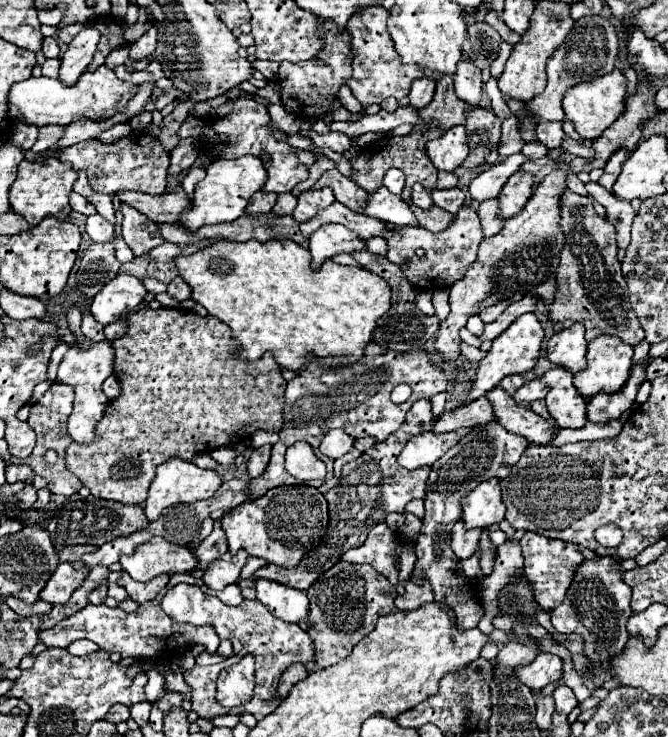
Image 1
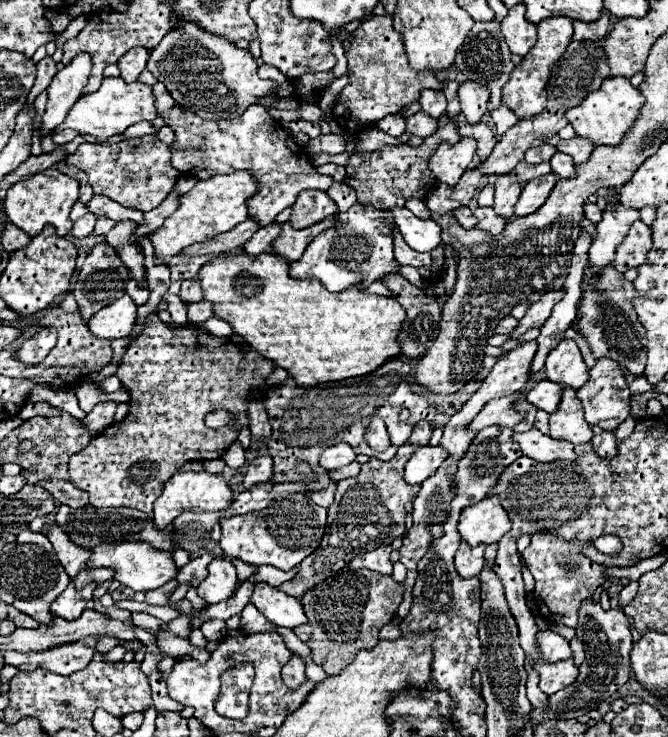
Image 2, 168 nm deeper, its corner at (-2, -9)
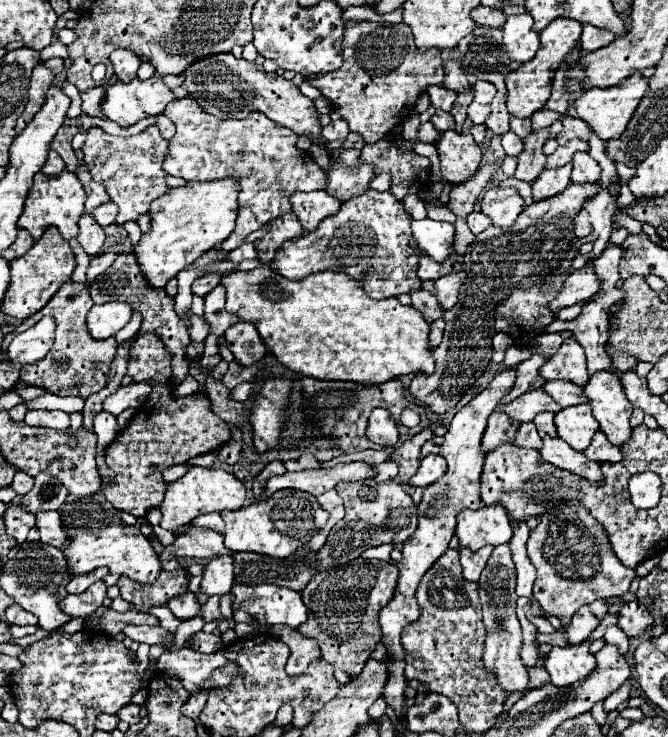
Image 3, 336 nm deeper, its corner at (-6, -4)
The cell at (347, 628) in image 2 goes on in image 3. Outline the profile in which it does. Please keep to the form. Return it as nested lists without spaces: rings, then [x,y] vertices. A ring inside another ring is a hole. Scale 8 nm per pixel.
[[[362,558],[316,574],[302,590],[302,600],[308,608],[308,620],[298,628],[300,634],[318,642],[322,660],[354,678],[360,674],[364,662],[382,640],[378,612],[394,598],[396,582],[396,564],[376,560],[368,562]]]

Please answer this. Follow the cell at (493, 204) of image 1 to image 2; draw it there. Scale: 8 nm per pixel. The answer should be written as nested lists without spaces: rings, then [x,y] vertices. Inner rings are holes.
[[[502,175],[496,181],[496,195],[494,195],[494,211],[502,217],[512,217],[514,215],[514,205],[520,197],[522,183],[512,177],[512,175]]]

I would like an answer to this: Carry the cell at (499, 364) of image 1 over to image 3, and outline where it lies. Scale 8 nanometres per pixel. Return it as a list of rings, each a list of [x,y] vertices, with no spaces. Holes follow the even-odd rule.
[[[512,366],[508,370],[502,370],[494,376],[494,380],[478,394],[474,396],[460,412],[456,412],[456,416],[452,418],[448,432],[444,434],[444,444],[440,454],[448,460],[448,470],[446,474],[438,480],[432,482],[430,486],[424,488],[424,496],[422,502],[418,506],[418,528],[416,532],[404,542],[402,548],[402,560],[396,564],[400,570],[400,578],[398,578],[398,586],[396,586],[396,594],[394,600],[388,602],[388,606],[384,606],[384,610],[380,610],[380,628],[382,628],[382,642],[388,648],[388,654],[392,658],[392,666],[390,666],[390,678],[384,686],[384,698],[388,702],[388,706],[392,706],[396,710],[398,716],[404,718],[404,690],[406,690],[406,678],[404,678],[404,648],[400,646],[400,632],[406,624],[414,622],[416,616],[420,616],[414,592],[416,586],[420,582],[420,578],[424,576],[424,572],[428,570],[428,566],[432,566],[432,562],[436,562],[436,558],[440,558],[440,554],[444,554],[452,534],[454,534],[454,526],[456,526],[456,516],[460,514],[460,510],[464,508],[480,508],[482,500],[480,500],[480,472],[482,472],[482,462],[484,456],[480,454],[480,438],[484,432],[484,426],[488,422],[488,416],[492,414],[492,410],[496,408],[496,404],[512,390],[514,382],[516,382],[516,370],[518,366]]]

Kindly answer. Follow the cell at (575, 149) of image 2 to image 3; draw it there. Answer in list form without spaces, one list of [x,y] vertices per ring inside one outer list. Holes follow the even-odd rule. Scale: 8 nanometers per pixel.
[[[564,114],[564,116],[562,116],[562,124],[564,124],[564,130],[562,130],[562,132],[558,134],[558,138],[556,138],[560,146],[568,144],[568,142],[574,140],[574,138],[588,142],[590,136],[592,136],[592,128],[590,128],[586,122],[582,122],[580,118],[572,118],[572,116]]]

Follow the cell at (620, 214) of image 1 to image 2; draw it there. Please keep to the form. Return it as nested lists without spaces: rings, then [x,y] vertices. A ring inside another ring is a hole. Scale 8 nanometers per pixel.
[[[634,221],[626,239],[620,243],[614,259],[614,267],[624,273],[632,267],[640,267],[646,263],[646,255],[652,247],[652,233],[642,221]]]

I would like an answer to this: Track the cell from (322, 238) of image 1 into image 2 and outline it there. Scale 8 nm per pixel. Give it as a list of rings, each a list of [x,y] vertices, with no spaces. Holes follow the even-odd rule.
[[[355,203],[347,212],[336,213],[336,225],[322,231],[306,247],[304,255],[290,263],[290,277],[318,279],[328,291],[344,291],[348,287],[368,287],[390,273],[398,273],[400,265],[394,259],[392,247],[392,213],[372,205]],[[378,233],[378,235],[372,235]]]

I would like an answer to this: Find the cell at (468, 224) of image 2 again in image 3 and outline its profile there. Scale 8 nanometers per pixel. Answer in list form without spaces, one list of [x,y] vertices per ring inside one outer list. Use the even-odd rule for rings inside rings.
[[[470,212],[466,216],[466,222],[468,222],[468,226],[470,226],[470,230],[474,234],[480,234],[482,230],[486,230],[492,224],[492,220],[486,214],[482,214],[482,212]]]

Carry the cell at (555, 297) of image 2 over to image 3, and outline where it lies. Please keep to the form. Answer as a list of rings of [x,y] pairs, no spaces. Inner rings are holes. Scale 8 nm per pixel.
[[[592,266],[574,270],[572,274],[566,276],[560,294],[556,294],[556,298],[548,304],[548,310],[558,310],[564,306],[574,306],[578,302],[584,302],[584,298],[590,298],[592,294],[596,294],[596,286],[600,284],[592,274]]]

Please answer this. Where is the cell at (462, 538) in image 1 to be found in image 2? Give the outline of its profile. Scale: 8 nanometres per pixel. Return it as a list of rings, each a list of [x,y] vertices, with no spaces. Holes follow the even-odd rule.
[[[460,543],[460,549],[456,551],[456,571],[460,577],[476,577],[480,575],[484,567],[484,545],[480,547],[468,547],[468,543]]]

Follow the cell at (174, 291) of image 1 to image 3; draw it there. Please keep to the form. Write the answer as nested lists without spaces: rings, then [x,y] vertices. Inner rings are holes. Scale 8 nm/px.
[[[204,274],[192,284],[192,292],[196,296],[206,296],[210,290],[214,290],[220,284],[220,274]]]

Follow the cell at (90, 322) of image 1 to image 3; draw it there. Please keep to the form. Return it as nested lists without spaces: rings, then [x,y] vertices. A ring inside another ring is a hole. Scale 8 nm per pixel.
[[[112,264],[104,274],[100,274],[92,284],[88,284],[88,292],[94,300],[94,304],[106,304],[106,302],[114,302],[114,300],[120,300],[120,302],[128,302],[134,306],[134,310],[142,312],[142,328],[140,332],[160,332],[162,338],[164,338],[164,344],[170,346],[172,350],[172,372],[176,374],[176,385],[179,385],[186,374],[188,374],[188,366],[190,362],[184,358],[184,348],[192,342],[190,340],[190,334],[188,334],[188,328],[186,326],[180,326],[180,318],[174,310],[174,300],[170,300],[166,296],[165,289],[152,288],[148,286],[146,278],[142,276],[138,264]]]

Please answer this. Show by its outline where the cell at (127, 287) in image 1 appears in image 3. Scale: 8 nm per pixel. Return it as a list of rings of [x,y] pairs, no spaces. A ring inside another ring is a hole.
[[[110,302],[102,306],[92,306],[86,324],[94,338],[104,340],[116,336],[132,318],[132,306],[128,302]]]

